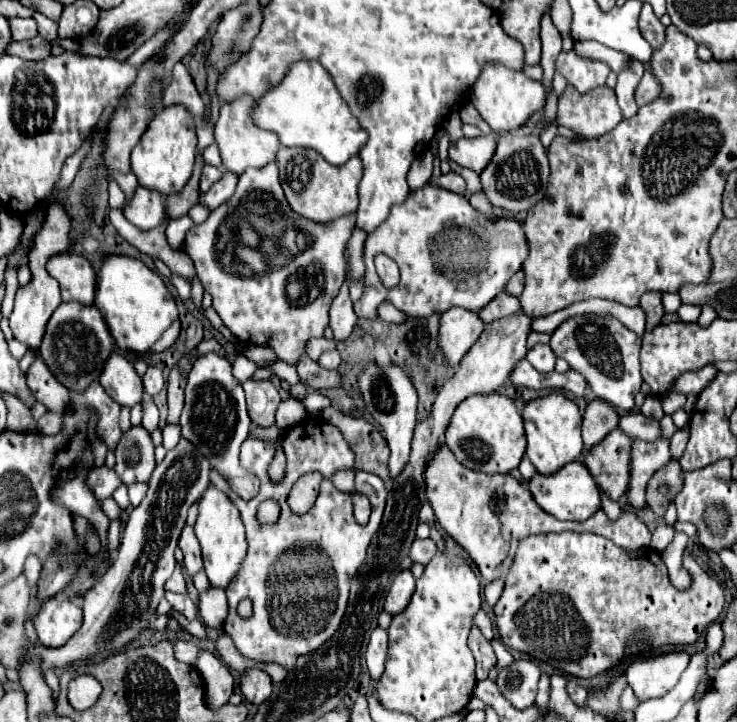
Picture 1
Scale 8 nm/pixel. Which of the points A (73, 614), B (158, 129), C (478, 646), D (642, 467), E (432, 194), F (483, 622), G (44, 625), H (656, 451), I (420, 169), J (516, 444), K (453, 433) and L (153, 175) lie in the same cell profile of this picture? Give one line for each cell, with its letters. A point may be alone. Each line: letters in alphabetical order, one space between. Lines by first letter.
A G
B L
C
D H
E
F
I
J K

